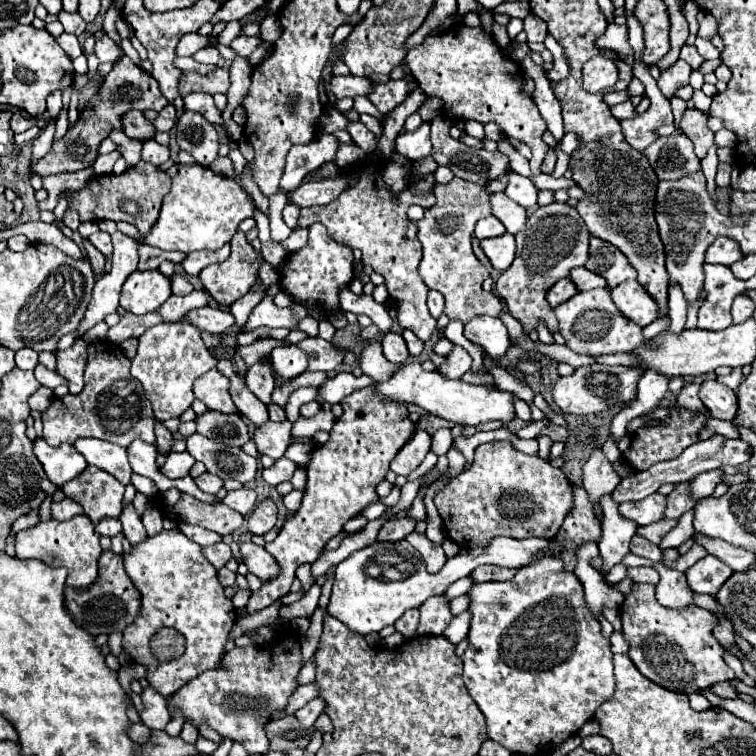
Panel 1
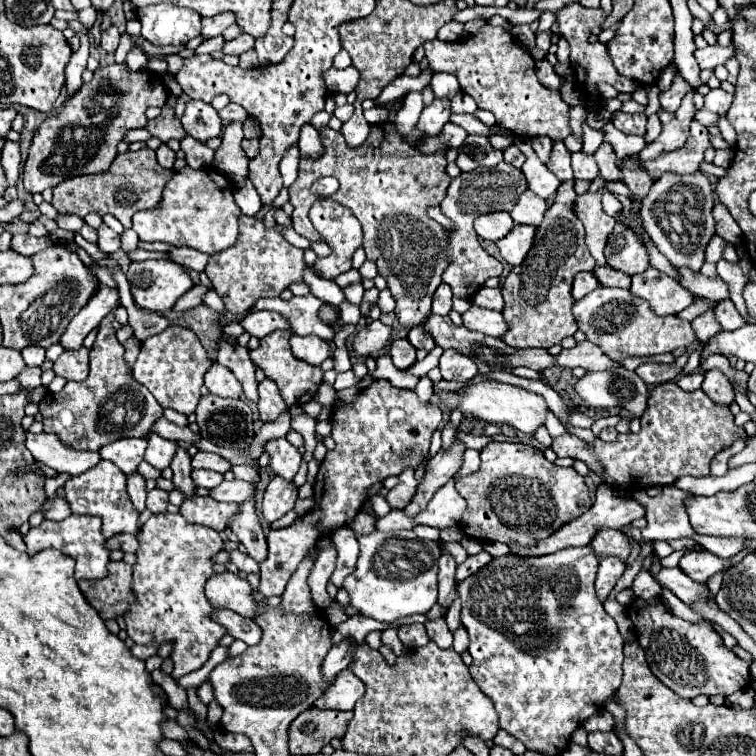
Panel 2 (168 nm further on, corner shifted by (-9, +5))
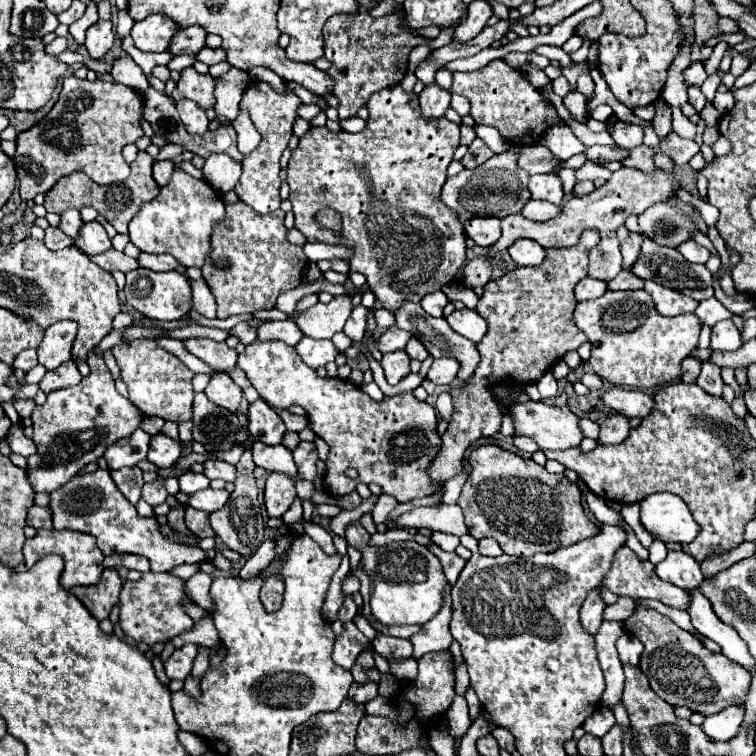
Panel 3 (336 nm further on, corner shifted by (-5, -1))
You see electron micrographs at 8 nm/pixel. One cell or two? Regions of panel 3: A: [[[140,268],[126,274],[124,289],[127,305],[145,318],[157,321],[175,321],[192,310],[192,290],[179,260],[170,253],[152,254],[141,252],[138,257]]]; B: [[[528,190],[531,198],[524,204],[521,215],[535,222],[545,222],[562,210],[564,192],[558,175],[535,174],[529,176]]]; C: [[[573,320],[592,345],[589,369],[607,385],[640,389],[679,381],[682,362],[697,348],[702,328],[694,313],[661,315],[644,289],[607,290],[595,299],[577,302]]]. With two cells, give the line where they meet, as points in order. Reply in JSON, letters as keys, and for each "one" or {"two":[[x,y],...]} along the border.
{"A":{"two":[[140,267],[157,271],[178,270],[182,272]]},"B":{"two":[[531,198],[544,199],[561,206]]},"C":"one"}

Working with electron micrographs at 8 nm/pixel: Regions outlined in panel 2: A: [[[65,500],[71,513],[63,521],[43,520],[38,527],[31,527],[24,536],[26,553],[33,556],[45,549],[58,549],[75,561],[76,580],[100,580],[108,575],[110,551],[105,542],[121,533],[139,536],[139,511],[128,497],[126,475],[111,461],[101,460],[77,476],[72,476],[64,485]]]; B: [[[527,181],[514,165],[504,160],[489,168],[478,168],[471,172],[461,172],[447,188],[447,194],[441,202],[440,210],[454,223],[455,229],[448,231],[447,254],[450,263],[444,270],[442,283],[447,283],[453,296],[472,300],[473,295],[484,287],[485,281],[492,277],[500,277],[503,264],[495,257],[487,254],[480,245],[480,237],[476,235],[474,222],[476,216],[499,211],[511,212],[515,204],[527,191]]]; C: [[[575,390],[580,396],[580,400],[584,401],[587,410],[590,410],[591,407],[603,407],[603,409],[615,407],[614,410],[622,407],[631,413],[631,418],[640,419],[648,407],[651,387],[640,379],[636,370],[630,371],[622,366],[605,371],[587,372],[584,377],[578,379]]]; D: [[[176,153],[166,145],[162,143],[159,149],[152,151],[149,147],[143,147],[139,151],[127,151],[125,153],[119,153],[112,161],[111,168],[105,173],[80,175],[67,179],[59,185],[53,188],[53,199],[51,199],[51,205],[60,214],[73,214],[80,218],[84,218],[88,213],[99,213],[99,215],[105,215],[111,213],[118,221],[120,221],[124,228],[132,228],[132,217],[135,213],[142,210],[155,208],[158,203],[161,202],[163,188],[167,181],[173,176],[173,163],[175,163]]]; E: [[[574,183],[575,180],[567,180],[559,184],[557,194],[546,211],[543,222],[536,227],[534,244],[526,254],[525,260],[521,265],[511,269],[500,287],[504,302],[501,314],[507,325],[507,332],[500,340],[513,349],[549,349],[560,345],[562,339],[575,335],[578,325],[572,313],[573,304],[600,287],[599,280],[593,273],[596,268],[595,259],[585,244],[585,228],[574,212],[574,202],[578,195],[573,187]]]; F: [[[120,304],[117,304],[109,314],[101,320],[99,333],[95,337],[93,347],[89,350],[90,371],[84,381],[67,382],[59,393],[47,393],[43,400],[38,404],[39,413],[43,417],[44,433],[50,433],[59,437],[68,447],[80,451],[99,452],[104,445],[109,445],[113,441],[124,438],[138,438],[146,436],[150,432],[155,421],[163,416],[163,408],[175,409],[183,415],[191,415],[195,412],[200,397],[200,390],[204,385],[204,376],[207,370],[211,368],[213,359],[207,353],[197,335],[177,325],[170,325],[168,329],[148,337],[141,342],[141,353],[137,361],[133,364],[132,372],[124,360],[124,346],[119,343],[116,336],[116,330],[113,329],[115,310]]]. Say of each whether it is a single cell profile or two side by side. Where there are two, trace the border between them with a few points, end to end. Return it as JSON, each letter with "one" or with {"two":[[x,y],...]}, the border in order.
{"A":{"two":[[72,514],[97,516],[101,522],[102,535],[106,539]]},"B":"one","C":"one","D":{"two":[[156,152],[156,161],[172,170]]},"E":{"two":[[592,272],[589,270],[580,271],[573,278],[571,295],[576,300]]},"F":{"two":[[131,372],[130,374],[146,388],[162,408]]}}

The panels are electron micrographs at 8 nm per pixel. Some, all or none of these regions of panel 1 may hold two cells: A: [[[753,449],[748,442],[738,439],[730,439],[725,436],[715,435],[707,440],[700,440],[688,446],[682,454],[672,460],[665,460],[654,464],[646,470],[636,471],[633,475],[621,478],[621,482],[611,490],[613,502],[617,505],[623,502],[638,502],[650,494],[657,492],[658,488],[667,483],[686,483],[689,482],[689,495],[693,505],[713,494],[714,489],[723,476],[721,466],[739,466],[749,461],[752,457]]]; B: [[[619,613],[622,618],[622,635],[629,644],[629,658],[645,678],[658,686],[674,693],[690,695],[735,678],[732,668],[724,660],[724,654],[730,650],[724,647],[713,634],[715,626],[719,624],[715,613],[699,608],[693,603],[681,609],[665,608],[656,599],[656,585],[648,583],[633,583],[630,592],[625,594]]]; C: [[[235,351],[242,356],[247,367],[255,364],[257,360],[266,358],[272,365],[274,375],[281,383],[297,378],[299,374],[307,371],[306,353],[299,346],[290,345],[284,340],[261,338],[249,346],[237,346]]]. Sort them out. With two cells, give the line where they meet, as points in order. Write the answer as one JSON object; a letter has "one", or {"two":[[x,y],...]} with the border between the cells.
{"A":{"two":[[719,469],[710,469],[698,473],[688,481]]},"B":"one","C":{"two":[[289,344],[276,346],[268,354],[267,358]]}}

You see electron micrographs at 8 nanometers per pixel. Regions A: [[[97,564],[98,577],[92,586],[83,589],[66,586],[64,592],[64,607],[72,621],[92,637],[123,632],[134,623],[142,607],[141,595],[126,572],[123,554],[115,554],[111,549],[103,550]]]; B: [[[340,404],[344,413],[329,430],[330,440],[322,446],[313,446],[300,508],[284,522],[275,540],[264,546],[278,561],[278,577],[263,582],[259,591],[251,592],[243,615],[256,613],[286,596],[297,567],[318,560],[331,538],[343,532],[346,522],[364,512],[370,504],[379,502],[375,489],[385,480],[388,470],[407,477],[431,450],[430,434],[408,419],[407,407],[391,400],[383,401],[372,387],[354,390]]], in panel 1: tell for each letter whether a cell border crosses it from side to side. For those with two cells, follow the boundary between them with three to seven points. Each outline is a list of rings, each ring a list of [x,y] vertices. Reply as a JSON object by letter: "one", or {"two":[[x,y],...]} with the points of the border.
{"A":"one","B":{"two":[[415,424],[409,438],[390,460],[388,464],[389,469]]}}

